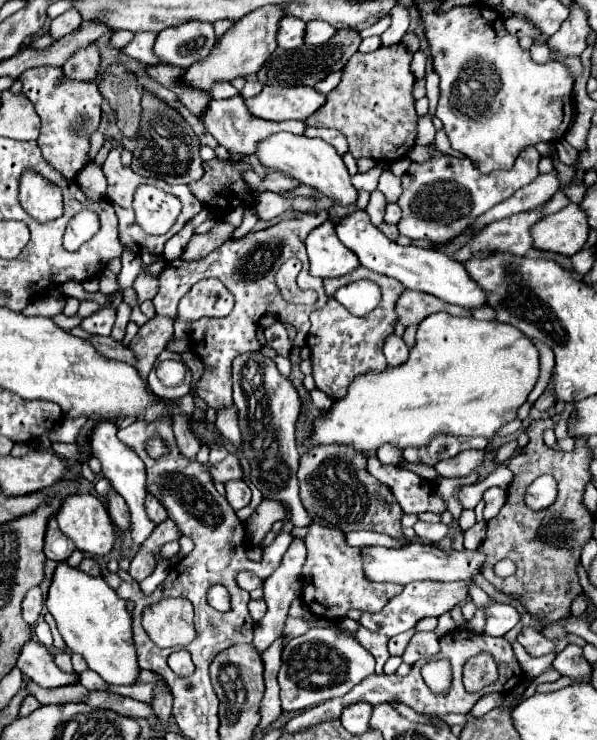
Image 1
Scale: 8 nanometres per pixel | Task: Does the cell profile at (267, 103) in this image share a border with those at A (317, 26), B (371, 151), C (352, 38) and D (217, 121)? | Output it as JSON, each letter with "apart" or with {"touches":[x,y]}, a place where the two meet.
{"A":"apart","B":{"touches":[318,108]},"C":{"touches":[289,86]},"D":{"touches":[267,119]}}

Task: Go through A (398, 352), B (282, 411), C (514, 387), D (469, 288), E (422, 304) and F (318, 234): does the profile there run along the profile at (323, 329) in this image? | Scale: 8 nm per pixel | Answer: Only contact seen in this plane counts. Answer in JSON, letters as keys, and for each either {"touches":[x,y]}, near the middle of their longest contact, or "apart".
{"A":{"touches":[382,350]},"B":"apart","C":{"touches":[355,377]},"D":{"touches":[383,274]},"E":{"touches":[395,305]},"F":{"touches":[341,275]}}

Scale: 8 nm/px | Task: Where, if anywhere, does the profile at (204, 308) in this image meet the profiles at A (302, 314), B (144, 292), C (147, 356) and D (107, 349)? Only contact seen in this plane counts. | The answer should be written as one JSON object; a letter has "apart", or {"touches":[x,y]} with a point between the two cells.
{"A":{"touches":[206,316]},"B":"apart","C":{"touches":[173,327]},"D":"apart"}

